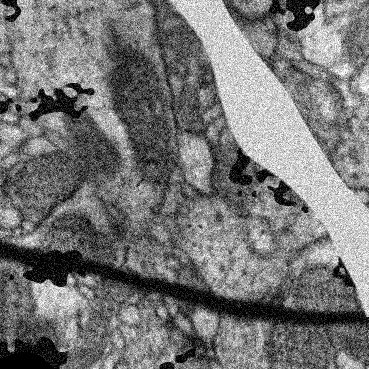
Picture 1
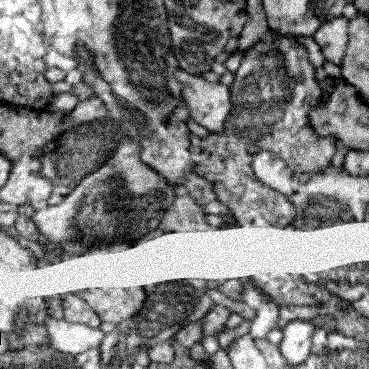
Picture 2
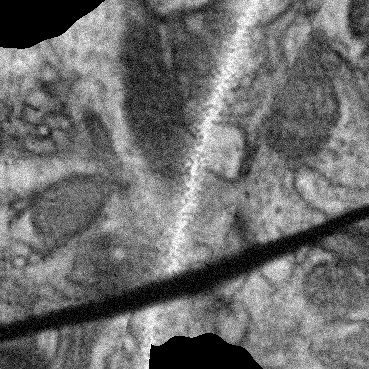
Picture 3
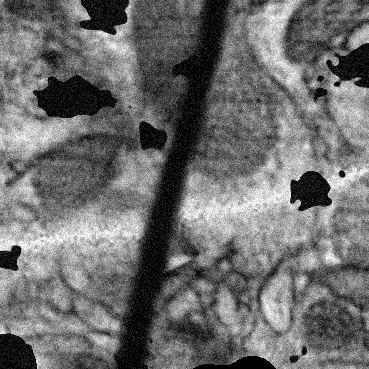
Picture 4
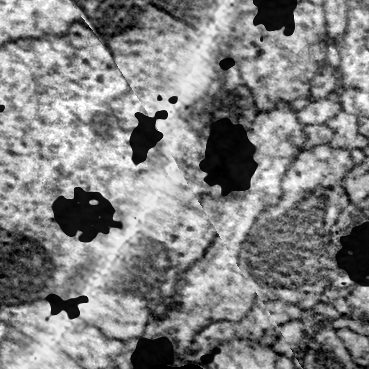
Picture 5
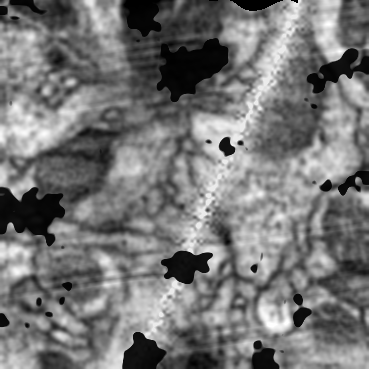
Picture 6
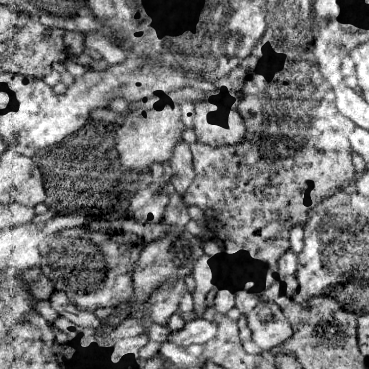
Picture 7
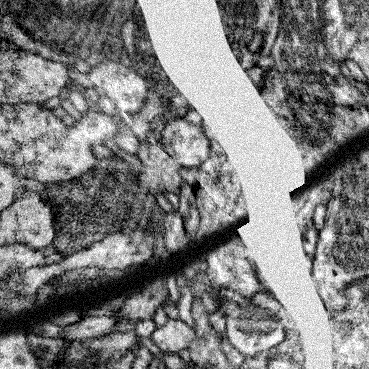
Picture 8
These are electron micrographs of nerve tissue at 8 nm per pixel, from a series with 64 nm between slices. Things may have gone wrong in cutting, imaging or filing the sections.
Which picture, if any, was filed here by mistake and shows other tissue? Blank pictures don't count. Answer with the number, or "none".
5

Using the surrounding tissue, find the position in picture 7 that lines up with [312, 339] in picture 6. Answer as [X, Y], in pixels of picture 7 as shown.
[307, 350]

